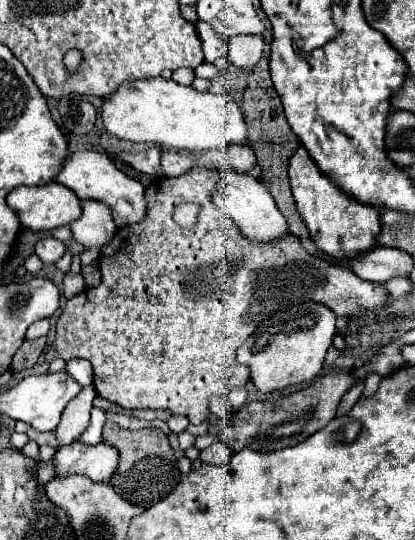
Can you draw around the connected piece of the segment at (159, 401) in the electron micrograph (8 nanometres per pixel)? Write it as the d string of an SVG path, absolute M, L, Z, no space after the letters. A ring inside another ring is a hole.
M192 169L176 179L154 179L148 189L146 189L146 203L148 203L148 211L142 223L134 225L134 227L122 227L116 231L114 239L102 249L100 255L100 271L102 271L102 281L98 287L86 289L78 295L74 295L72 299L66 301L66 307L56 323L56 339L54 343L48 347L48 351L44 353L44 361L52 363L54 359L72 359L72 357L82 357L88 359L92 363L94 369L94 389L100 397L124 407L124 409L168 409L174 415L184 415L188 417L190 423L198 425L202 421L206 421L206 417L210 415L210 397L220 395L226 397L228 391L232 387L242 387L246 385L246 381L250 379L250 371L248 367L244 367L242 363L236 363L236 349L248 339L248 335L252 335L252 331L256 331L256 327L268 319L270 315L286 309L286 305L296 305L302 301L318 301L324 303L326 307L330 307L338 317L352 317L352 319L360 319L360 317L396 317L396 309L390 305L392 297L386 291L386 287L382 287L380 283L368 283L360 277L354 275L354 271L350 267L340 267L340 265L332 265L326 259L314 257L310 255L302 243L294 237L294 235L284 235L272 243L256 243L250 241L248 237L244 237L240 233L240 229L236 227L236 223L224 215L220 209L216 209L216 205L210 201L210 193L214 191L216 183L218 183L220 171L218 169ZM180 203L196 203L200 205L200 213L198 213L198 225L192 229L180 229L174 221L172 221L172 211L176 205Z

